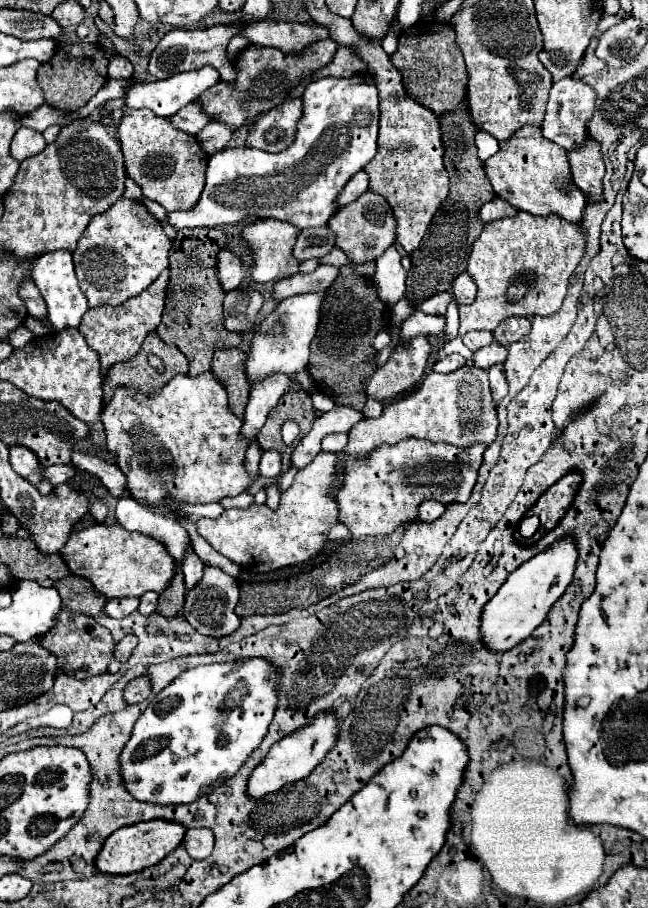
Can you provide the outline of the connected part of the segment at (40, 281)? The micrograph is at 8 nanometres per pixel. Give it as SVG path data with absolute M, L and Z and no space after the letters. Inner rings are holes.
M57 250L53 254L45 254L39 256L31 262L31 276L35 286L39 288L45 304L47 304L47 318L45 320L37 320L33 316L25 318L25 328L29 328L33 332L33 336L45 336L45 334L53 334L53 332L61 332L65 328L77 328L81 324L83 314L89 310L87 308L87 300L83 296L83 292L79 290L79 282L73 270L73 260L71 260L71 252L67 250Z

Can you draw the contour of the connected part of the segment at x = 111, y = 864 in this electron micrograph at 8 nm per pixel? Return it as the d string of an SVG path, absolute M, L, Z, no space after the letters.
M149 820L149 822L139 822L133 826L125 826L113 836L109 836L97 856L97 870L103 874L131 874L131 872L141 872L143 868L149 868L163 860L169 852L173 852L185 836L185 826L169 820Z

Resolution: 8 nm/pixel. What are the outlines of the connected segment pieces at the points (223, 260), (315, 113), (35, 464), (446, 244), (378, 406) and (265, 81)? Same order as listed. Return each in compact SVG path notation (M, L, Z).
M221 250L219 252L219 280L221 280L221 286L229 292L229 290L235 290L243 278L247 276L247 266L243 264L241 256L233 250L227 250L225 252Z
M373 76L313 80L303 94L303 118L297 124L297 138L287 150L267 154L239 146L209 156L201 200L191 210L167 212L167 224L183 230L273 218L285 220L299 230L325 226L333 216L335 196L353 174L375 158L377 124L379 98Z
M13 446L9 448L9 452L11 452L11 466L19 476L27 478L31 472L41 470L41 462L37 460L37 456L33 456L33 452L29 452L29 448Z
M465 100L449 114L439 116L443 144L445 144L445 168L449 172L449 196L443 206L437 210L435 220L431 222L431 238L421 242L419 248L411 252L411 270L407 272L409 292L405 294L413 308L419 308L427 298L437 292L445 292L451 288L451 282L467 270L467 260L473 242L483 230L483 222L477 218L479 208L495 198L495 192L485 176L483 162L477 156L477 148L473 144L473 134L477 128L473 126L469 112L465 108Z
M367 396L367 404L363 408L363 416L369 416L369 418L377 418L383 410L383 402L379 400L373 400L371 396Z
M331 38L329 40L319 40L311 46L307 46L305 52L301 52L301 54L283 54L277 48L265 48L265 46L251 44L235 60L237 82L233 86L227 86L225 82L215 84L213 88L209 88L207 92L203 92L199 96L199 102L203 104L205 112L213 120L219 120L219 122L231 124L233 128L239 128L239 126L245 124L245 120L255 118L261 112L267 112L267 110L279 106L281 100L287 96L287 92L303 76L313 74L319 68L323 68L325 64L329 64L333 60L335 52L337 52L337 44Z

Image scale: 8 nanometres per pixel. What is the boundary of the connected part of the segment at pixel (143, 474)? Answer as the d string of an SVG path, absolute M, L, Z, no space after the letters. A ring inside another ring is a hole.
M205 372L197 378L179 374L171 378L159 394L153 396L137 394L129 388L117 388L101 414L101 422L107 434L107 448L119 456L119 468L127 476L131 496L143 504L165 504L163 498L171 496L169 508L179 510L177 504L181 502L217 502L221 496L225 498L241 494L251 484L251 478L243 468L249 442L239 438L241 420L229 412L227 392L211 372Z

